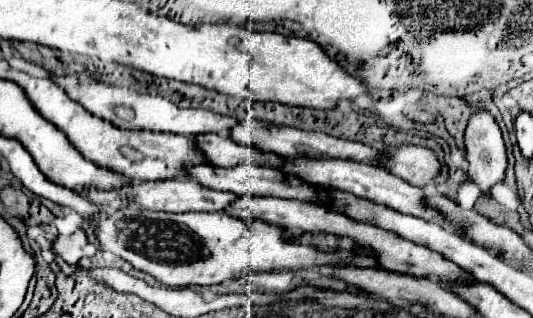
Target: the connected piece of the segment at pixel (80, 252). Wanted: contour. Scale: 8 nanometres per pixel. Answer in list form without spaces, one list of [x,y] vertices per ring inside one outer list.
[[[78,229],[70,236],[58,235],[52,241],[52,255],[64,259],[68,265],[76,265],[84,257],[84,247],[88,245],[88,237],[82,229]]]

